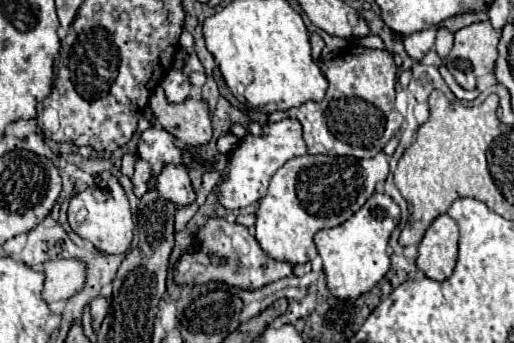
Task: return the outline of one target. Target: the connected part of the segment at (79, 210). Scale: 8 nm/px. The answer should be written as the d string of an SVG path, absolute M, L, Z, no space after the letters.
M101 173L99 177L95 177L93 187L85 187L79 195L71 199L69 225L81 239L91 241L95 249L99 249L101 253L111 253L111 255L127 253L133 241L135 225L133 225L133 217L131 217L125 191L121 189L121 185L111 173Z

